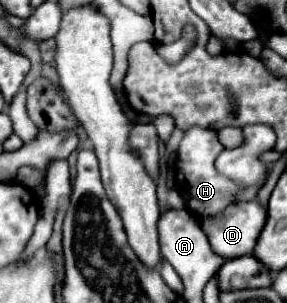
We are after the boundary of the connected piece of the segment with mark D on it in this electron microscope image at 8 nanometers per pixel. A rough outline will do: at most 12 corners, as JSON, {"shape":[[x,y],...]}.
{"shape":[[231,203],[197,221],[223,259],[253,253],[267,211]]}

